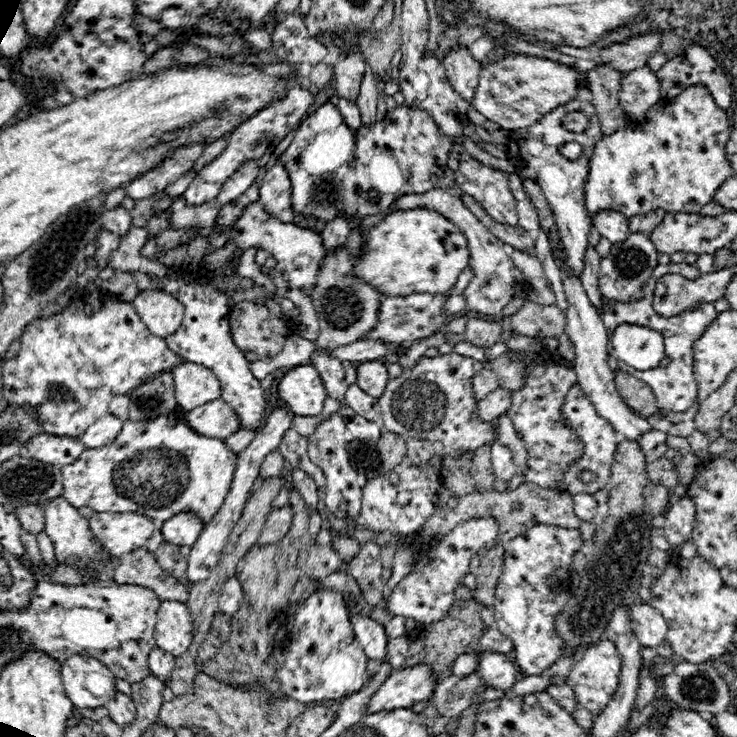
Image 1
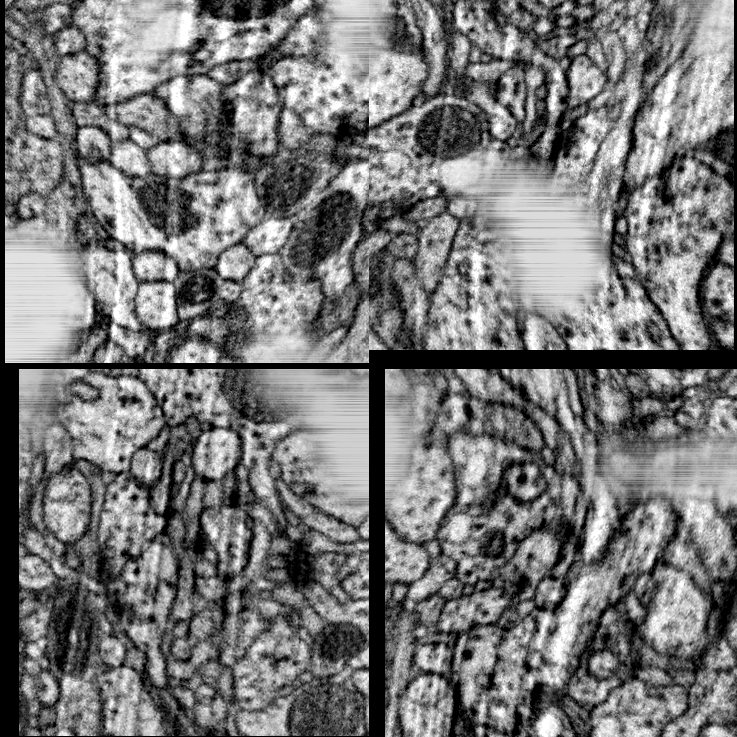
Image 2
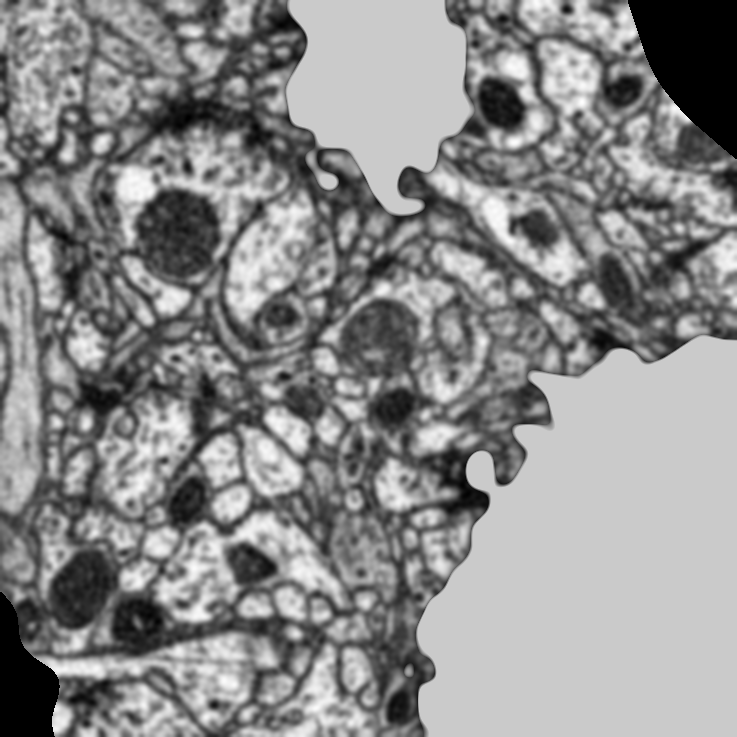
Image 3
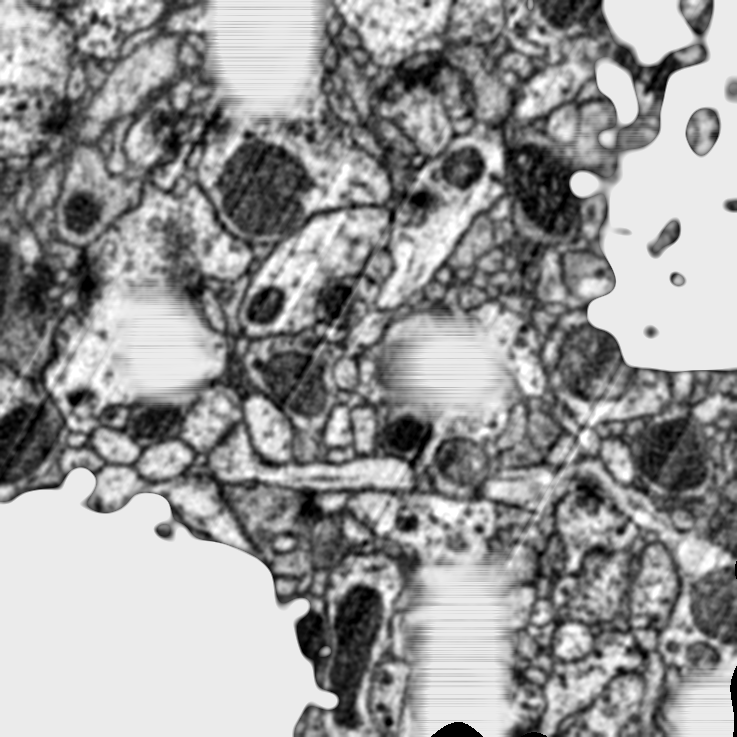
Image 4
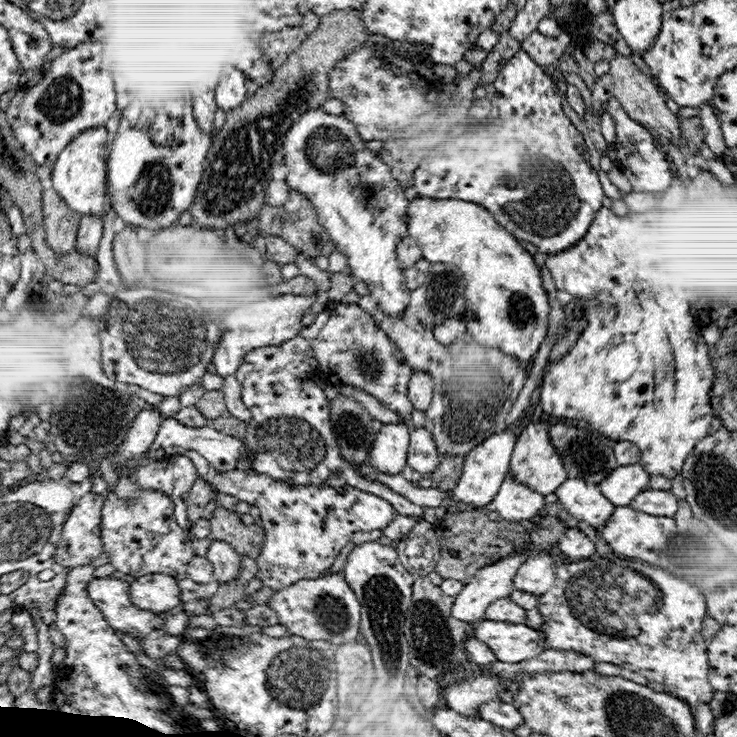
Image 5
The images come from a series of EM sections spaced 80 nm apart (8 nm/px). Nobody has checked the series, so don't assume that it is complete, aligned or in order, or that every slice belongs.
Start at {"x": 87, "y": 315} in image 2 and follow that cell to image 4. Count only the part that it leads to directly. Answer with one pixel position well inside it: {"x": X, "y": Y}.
{"x": 272, "y": 433}

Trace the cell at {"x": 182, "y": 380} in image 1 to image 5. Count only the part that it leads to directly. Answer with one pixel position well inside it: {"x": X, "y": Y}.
{"x": 533, "y": 465}

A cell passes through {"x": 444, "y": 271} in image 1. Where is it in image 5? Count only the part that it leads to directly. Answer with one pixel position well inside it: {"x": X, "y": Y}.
{"x": 504, "y": 297}

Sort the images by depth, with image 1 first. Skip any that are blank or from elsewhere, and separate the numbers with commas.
1, 2, 3, 4, 5

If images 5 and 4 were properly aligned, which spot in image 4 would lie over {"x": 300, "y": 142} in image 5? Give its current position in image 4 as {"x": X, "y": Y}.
{"x": 487, "y": 161}

